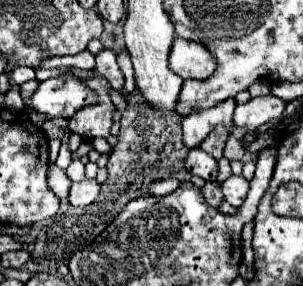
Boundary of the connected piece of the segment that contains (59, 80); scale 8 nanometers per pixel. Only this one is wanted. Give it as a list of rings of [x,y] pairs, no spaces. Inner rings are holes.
[[[57,76],[39,82],[37,90],[31,94],[35,110],[61,118],[73,116],[79,108],[91,102],[95,102],[95,94],[75,76]]]

